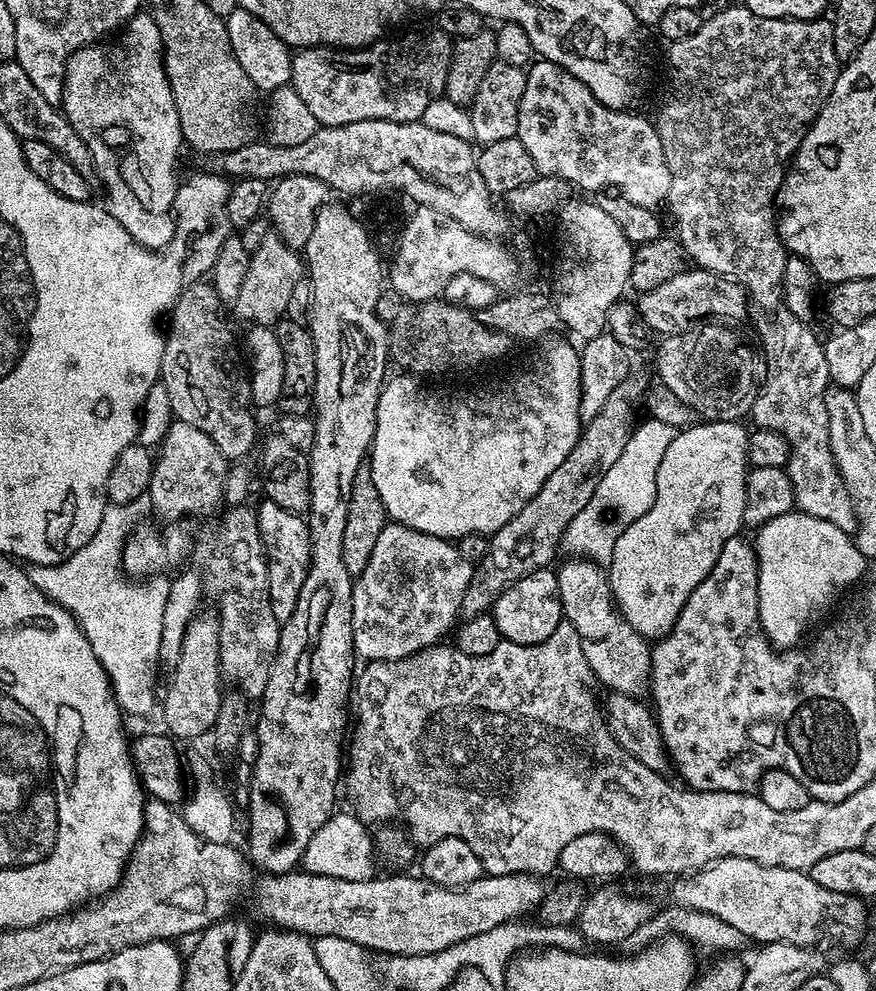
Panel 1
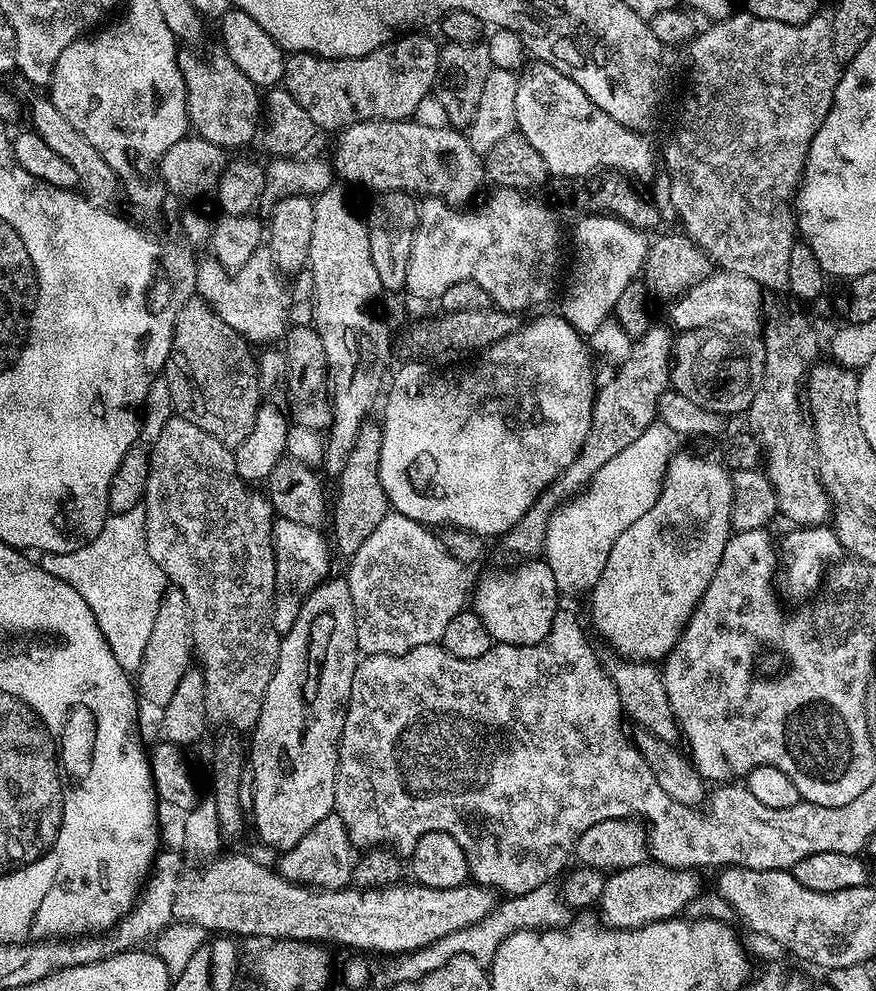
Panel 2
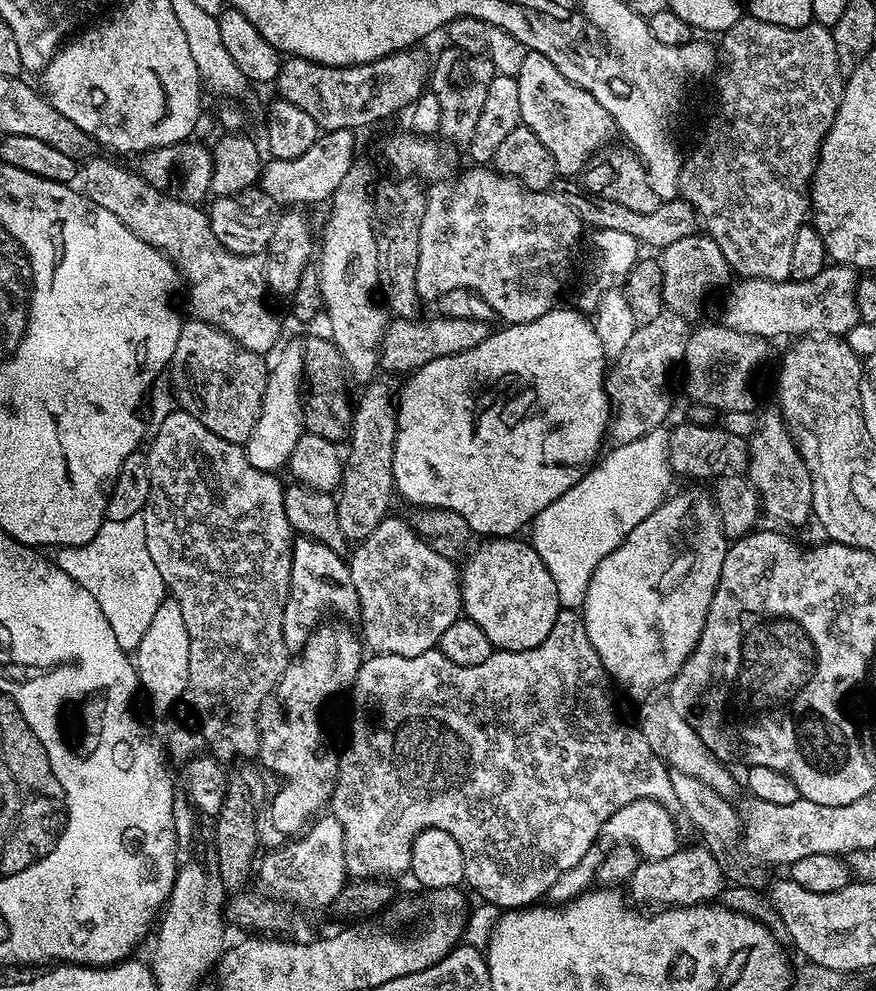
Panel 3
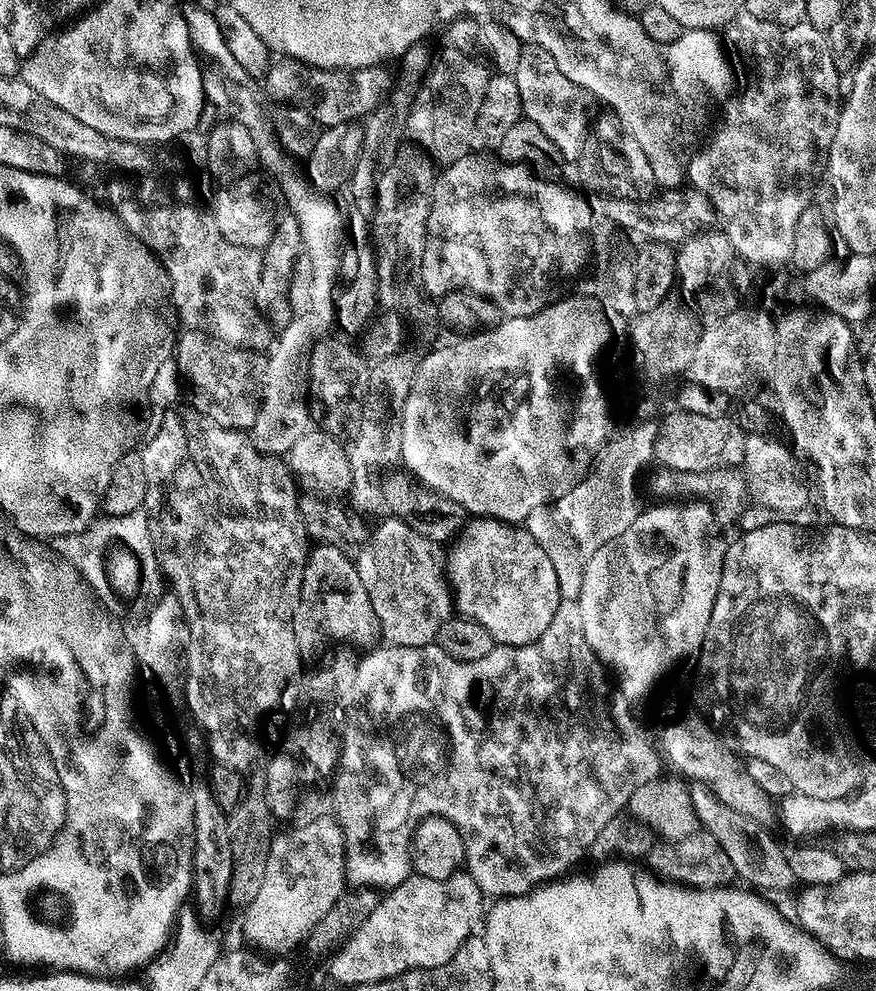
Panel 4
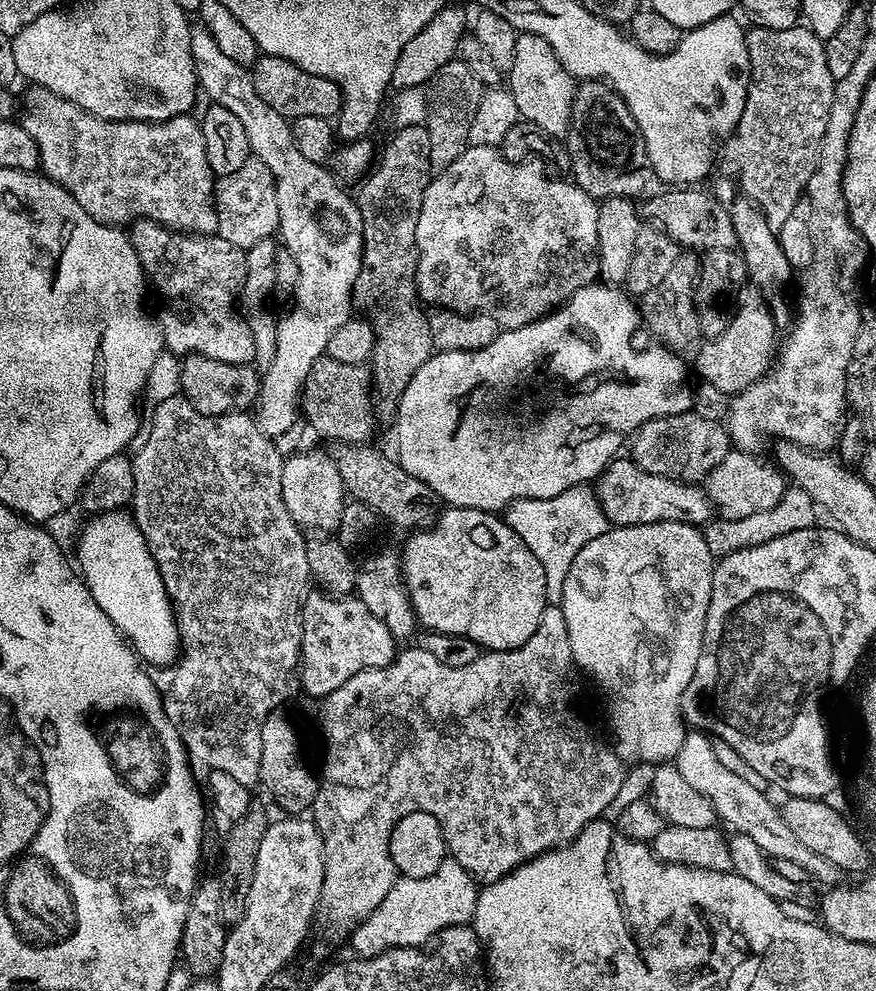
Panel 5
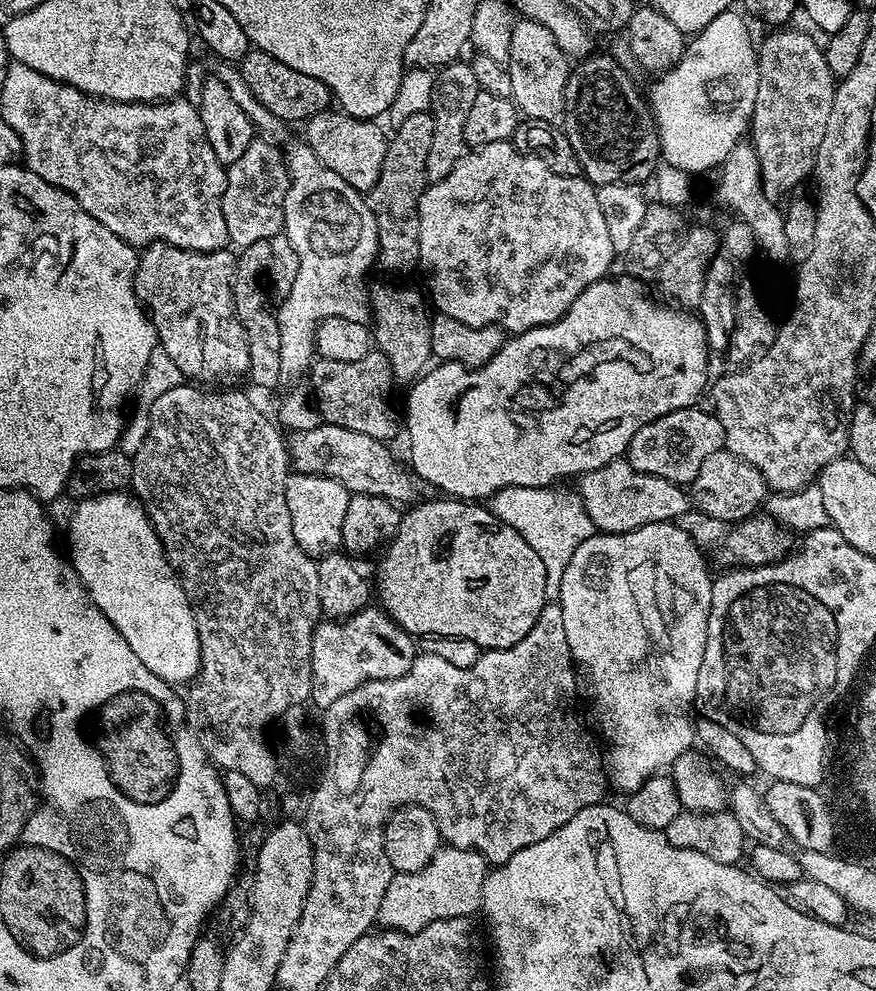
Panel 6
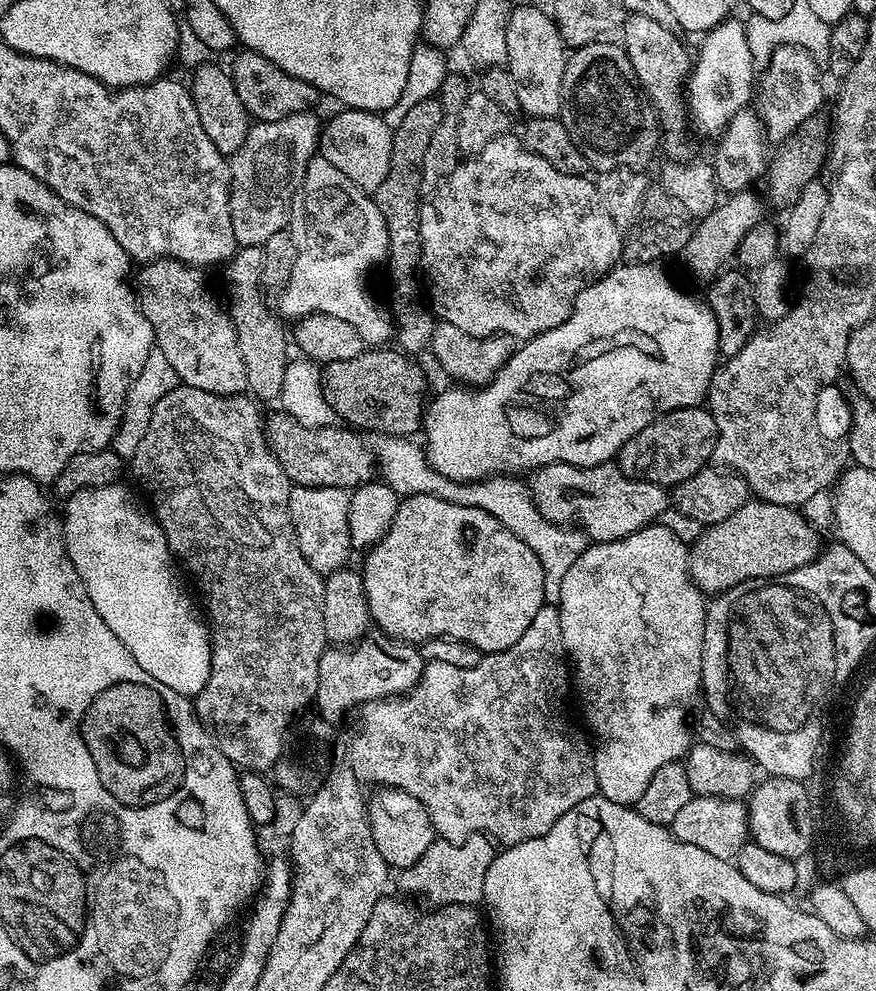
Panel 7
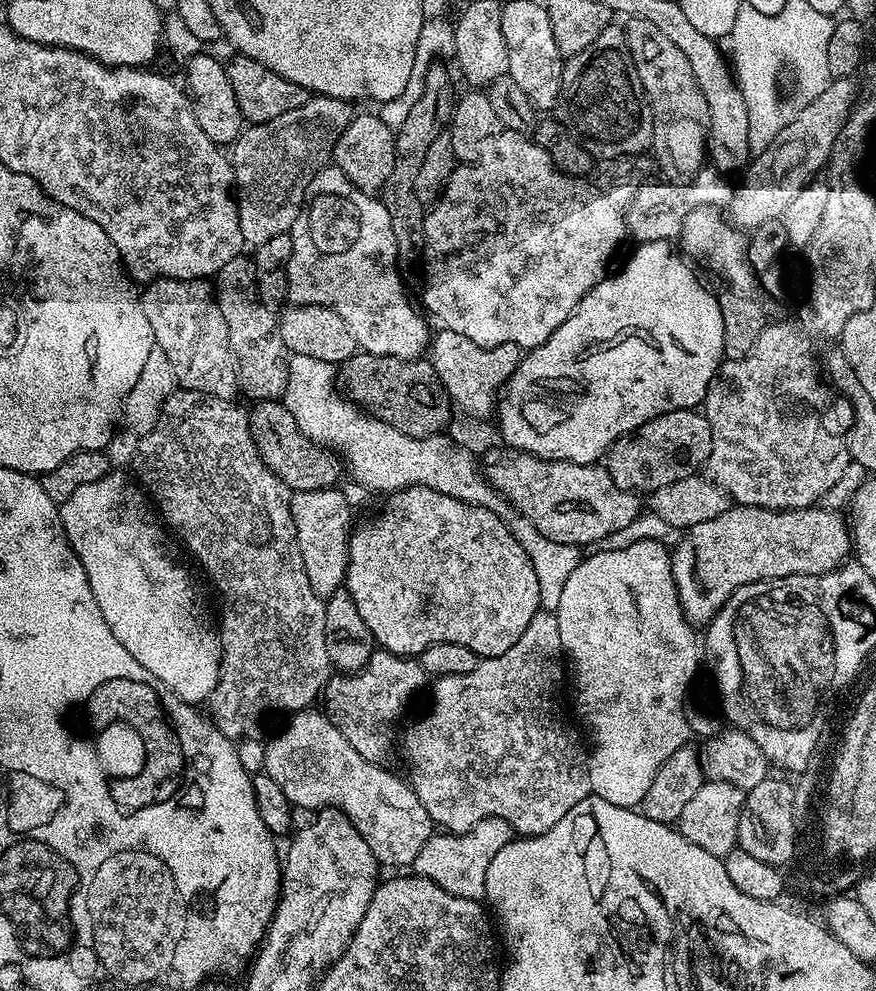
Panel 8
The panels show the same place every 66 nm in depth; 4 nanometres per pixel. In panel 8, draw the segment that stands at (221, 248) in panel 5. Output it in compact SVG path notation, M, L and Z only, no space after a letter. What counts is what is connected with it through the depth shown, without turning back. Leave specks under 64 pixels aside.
M164 276L160 280L147 281L143 288L144 293L141 291L138 296L142 314L146 314L146 322L150 322L156 347L162 350L162 354L166 354L170 370L174 370L177 385L190 392L201 392L223 400L236 400L240 392L240 379L236 373L236 359L230 350L226 318L222 318L222 310L218 310L213 285L207 279L175 280Z

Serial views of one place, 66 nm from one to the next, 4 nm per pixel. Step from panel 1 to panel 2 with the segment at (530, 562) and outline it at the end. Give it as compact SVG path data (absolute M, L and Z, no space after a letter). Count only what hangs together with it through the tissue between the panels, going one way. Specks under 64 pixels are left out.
M649 326L646 334L635 337L632 340L632 348L629 350L628 360L615 369L611 374L612 381L605 386L604 389L595 393L592 401L592 421L590 422L590 430L586 434L586 442L582 442L582 450L578 454L578 458L574 462L570 462L570 466L566 466L566 470L551 484L551 486L540 493L540 497L530 506L530 510L526 510L526 514L522 514L522 518L508 532L504 533L502 543L504 548L512 556L520 556L516 558L536 558L544 551L544 539L546 538L546 530L548 529L548 518L560 507L561 504L568 503L574 496L580 495L587 488L588 483L594 478L594 474L598 474L598 470L602 470L602 466L606 466L606 462L610 462L610 458L614 458L614 454L622 454L622 450L626 450L626 446L630 446L630 442L634 442L634 438L639 438L643 432L652 424L657 423L657 412L659 398L662 397L664 391L670 388L672 379L672 345L674 343L674 332L671 327L656 328Z

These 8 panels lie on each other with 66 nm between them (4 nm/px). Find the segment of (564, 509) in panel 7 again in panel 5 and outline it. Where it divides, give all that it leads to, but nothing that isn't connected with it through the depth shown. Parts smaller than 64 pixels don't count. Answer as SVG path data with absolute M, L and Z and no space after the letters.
M630 458L613 460L595 481L594 491L600 499L600 505L608 521L621 528L675 520L683 524L702 526L714 512L712 503L708 501L707 491L703 487L692 482L650 474Z

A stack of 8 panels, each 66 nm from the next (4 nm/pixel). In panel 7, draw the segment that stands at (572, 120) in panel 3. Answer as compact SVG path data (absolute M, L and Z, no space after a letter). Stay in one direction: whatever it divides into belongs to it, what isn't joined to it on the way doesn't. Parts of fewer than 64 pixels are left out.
M524 4L521 8L513 7L510 22L506 22L506 58L508 59L506 65L508 73L518 86L520 112L528 118L533 116L559 117L562 106L562 78L566 74L569 53L566 51L566 45L556 21L545 9L543 12L542 9L535 8L532 4Z

